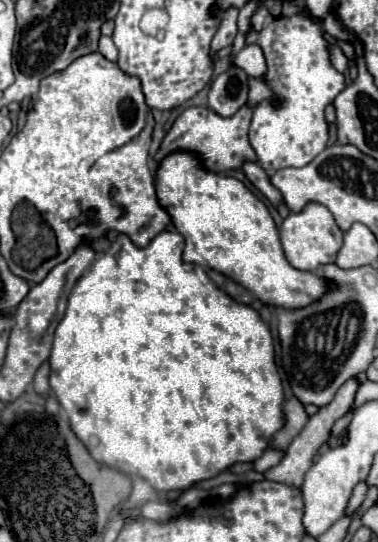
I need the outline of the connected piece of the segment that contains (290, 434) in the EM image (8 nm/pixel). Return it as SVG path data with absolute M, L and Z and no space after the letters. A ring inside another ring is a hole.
M297 397L287 399L285 405L283 405L283 411L285 411L287 423L285 423L285 427L273 437L273 441L271 441L271 447L277 447L277 449L289 447L289 443L301 433L301 429L305 427L305 423L307 423L307 419L309 419L309 415L305 413L303 403L301 403Z

